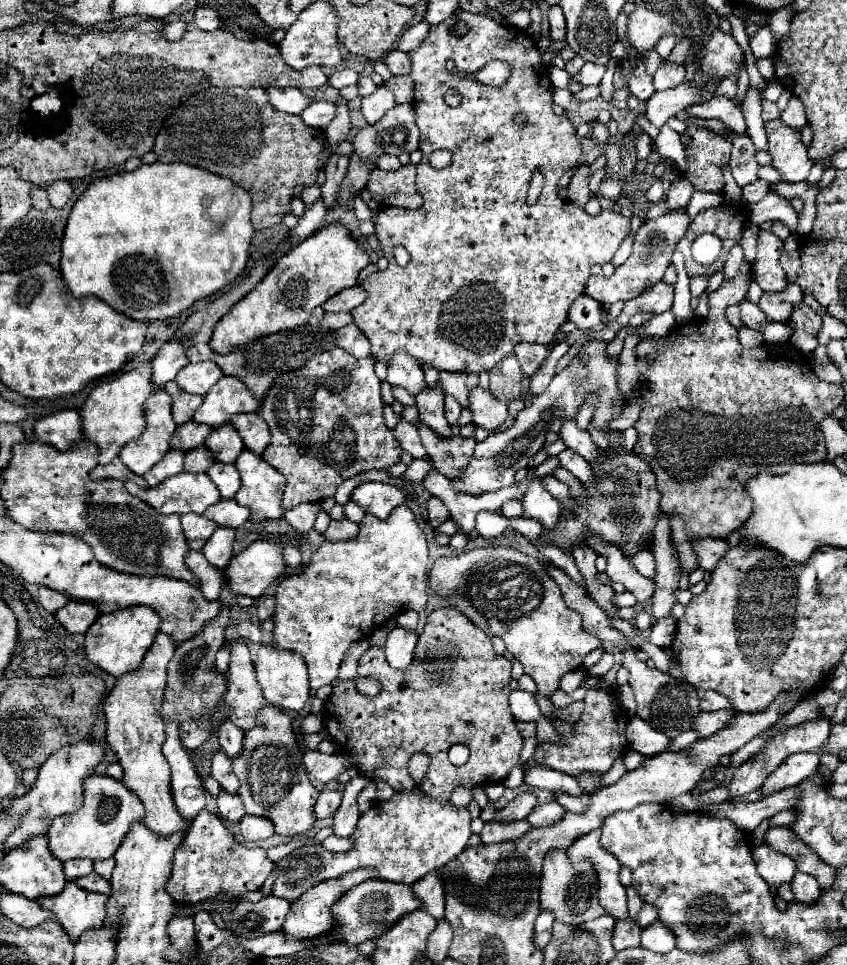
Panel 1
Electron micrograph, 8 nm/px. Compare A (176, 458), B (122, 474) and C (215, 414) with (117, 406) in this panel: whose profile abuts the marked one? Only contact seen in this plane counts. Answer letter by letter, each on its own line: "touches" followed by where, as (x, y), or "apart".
A: apart
B: touches (110, 461)
C: apart

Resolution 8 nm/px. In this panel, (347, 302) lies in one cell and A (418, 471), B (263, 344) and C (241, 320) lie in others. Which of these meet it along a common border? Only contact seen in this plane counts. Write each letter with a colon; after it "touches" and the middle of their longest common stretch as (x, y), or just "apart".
A: apart
B: touches (338, 311)
C: touches (338, 293)

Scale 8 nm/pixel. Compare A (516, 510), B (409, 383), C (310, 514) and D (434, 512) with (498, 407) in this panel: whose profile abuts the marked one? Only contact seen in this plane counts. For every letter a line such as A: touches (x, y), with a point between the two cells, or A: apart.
A: apart
B: apart
C: apart
D: apart

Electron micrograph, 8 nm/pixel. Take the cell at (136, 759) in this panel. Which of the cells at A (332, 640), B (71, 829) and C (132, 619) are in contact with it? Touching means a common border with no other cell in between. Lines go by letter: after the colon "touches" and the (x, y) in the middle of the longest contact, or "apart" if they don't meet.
A: apart
B: touches (136, 796)
C: touches (142, 659)

